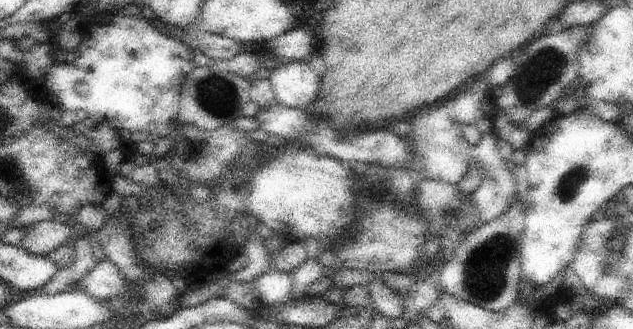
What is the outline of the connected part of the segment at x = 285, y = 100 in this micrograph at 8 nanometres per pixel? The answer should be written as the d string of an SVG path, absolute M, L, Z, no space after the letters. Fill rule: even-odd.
M292 61L272 69L268 81L276 99L286 107L292 107L310 114L312 105L318 99L321 76L310 63Z

